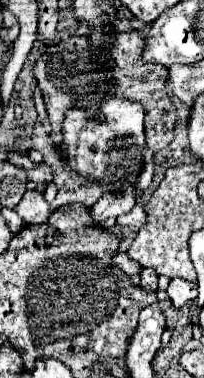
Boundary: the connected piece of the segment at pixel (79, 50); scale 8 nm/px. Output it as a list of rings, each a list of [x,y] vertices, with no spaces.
[[[122,32],[116,34],[116,42],[110,48],[92,46],[86,42],[84,36],[74,36],[68,42],[60,42],[50,46],[46,54],[36,62],[34,74],[38,80],[38,88],[42,90],[48,118],[50,118],[50,140],[60,158],[64,150],[60,150],[62,138],[62,122],[64,114],[70,108],[90,110],[92,118],[98,120],[100,102],[106,96],[118,96],[136,100],[144,108],[144,132],[146,132],[146,148],[150,152],[162,152],[174,140],[174,126],[176,126],[176,106],[172,104],[166,92],[168,68],[166,66],[152,66],[140,58],[140,50],[144,50],[144,32]]]

